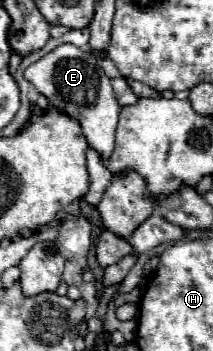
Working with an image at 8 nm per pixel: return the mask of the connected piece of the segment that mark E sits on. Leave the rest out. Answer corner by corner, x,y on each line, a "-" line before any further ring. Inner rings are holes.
60,44
58,48
42,56
38,62
30,64
24,70
24,76
28,82
36,86
40,94
44,94
50,100
50,104
54,104
56,108
62,108
68,116
78,120
88,144
100,156
112,154
120,104
114,98
110,78
98,66
98,60
94,58
92,52
76,48
72,44

